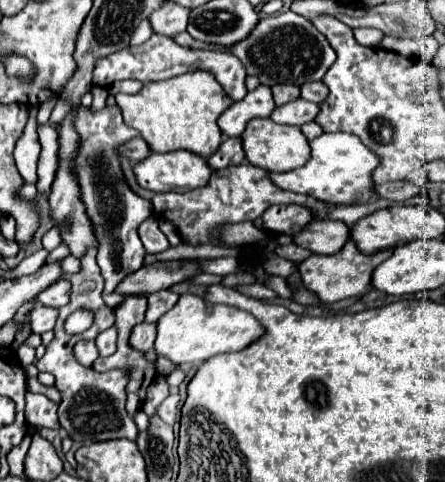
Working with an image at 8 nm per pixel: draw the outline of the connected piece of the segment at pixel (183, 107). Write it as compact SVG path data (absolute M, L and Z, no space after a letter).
M191 71L167 81L147 83L139 93L117 93L115 99L123 111L125 123L141 133L151 151L169 153L187 149L205 159L217 151L223 137L217 125L219 115L233 105L233 99L223 91L223 87L219 87L215 75L209 75L207 71Z

